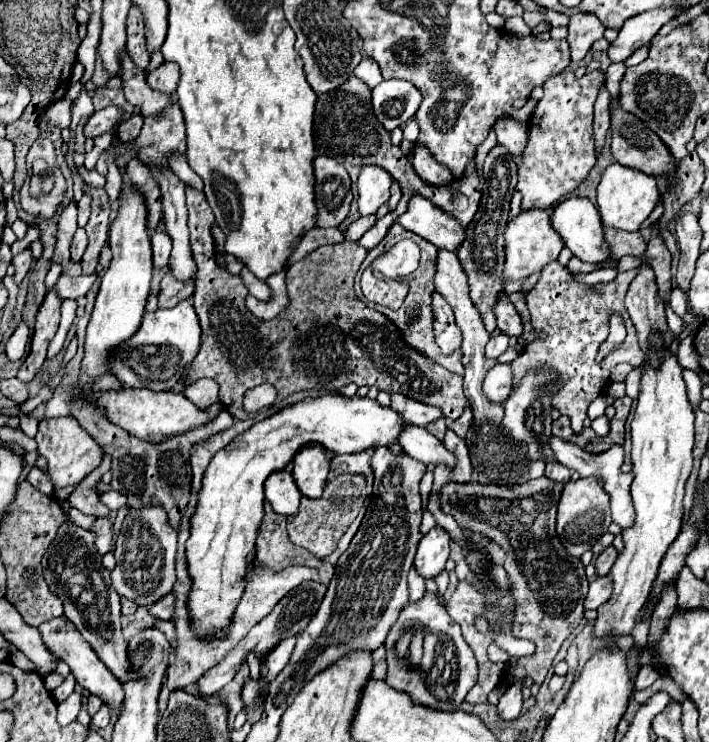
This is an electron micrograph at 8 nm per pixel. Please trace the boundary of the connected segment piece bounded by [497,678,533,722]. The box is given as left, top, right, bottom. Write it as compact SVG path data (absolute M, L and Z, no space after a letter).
M527 678L527 680L517 680L513 686L507 688L507 692L501 696L499 704L497 704L497 716L503 720L503 722L511 722L519 716L521 708L523 708L523 698L521 698L521 690L523 686L531 686L533 680Z

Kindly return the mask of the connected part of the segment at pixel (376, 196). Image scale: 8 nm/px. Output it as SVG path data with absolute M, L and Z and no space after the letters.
M363 166L359 174L359 212L363 216L375 214L389 200L389 186L393 178L379 166Z

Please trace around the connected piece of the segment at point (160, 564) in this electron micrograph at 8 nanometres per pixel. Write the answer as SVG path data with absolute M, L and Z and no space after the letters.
M143 504L141 508L131 508L115 542L117 566L111 574L115 590L137 606L151 606L157 602L161 596L169 594L175 584L175 550L177 530L169 524L167 512L161 506Z

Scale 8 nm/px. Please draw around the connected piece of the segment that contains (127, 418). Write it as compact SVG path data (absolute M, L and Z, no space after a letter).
M121 388L121 390L103 390L99 392L99 408L105 410L109 422L121 426L125 432L147 440L163 442L171 436L183 434L197 426L207 424L219 414L221 404L213 404L209 410L199 410L191 400L177 392L153 392L147 388Z

